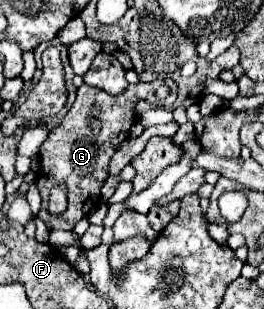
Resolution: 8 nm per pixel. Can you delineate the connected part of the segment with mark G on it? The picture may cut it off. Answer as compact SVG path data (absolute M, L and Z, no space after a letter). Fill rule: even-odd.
M157 79L153 83L137 83L137 85L129 85L129 89L123 95L109 95L103 89L95 89L89 85L81 85L77 89L77 99L73 103L73 107L69 109L69 113L59 121L57 127L51 129L47 141L41 145L39 149L39 175L37 175L37 187L41 193L41 201L45 203L45 207L41 207L41 211L37 213L37 217L49 227L49 229L65 229L65 231L73 231L75 223L81 221L85 215L93 213L99 205L99 193L103 183L109 177L109 161L115 153L115 149L129 137L129 129L135 123L135 105L141 99L160 105L161 100L155 91L157 87L168 85L170 87L170 96L162 101L162 105L170 107L177 99L177 84L173 79ZM97 107L99 109L99 123L101 123L101 131L97 135L91 133L91 129L87 127L87 119L89 119L89 109ZM55 185L67 185L67 199L69 199L69 209L65 211L65 215L61 217L51 217L47 211L47 203L49 203L49 191Z

